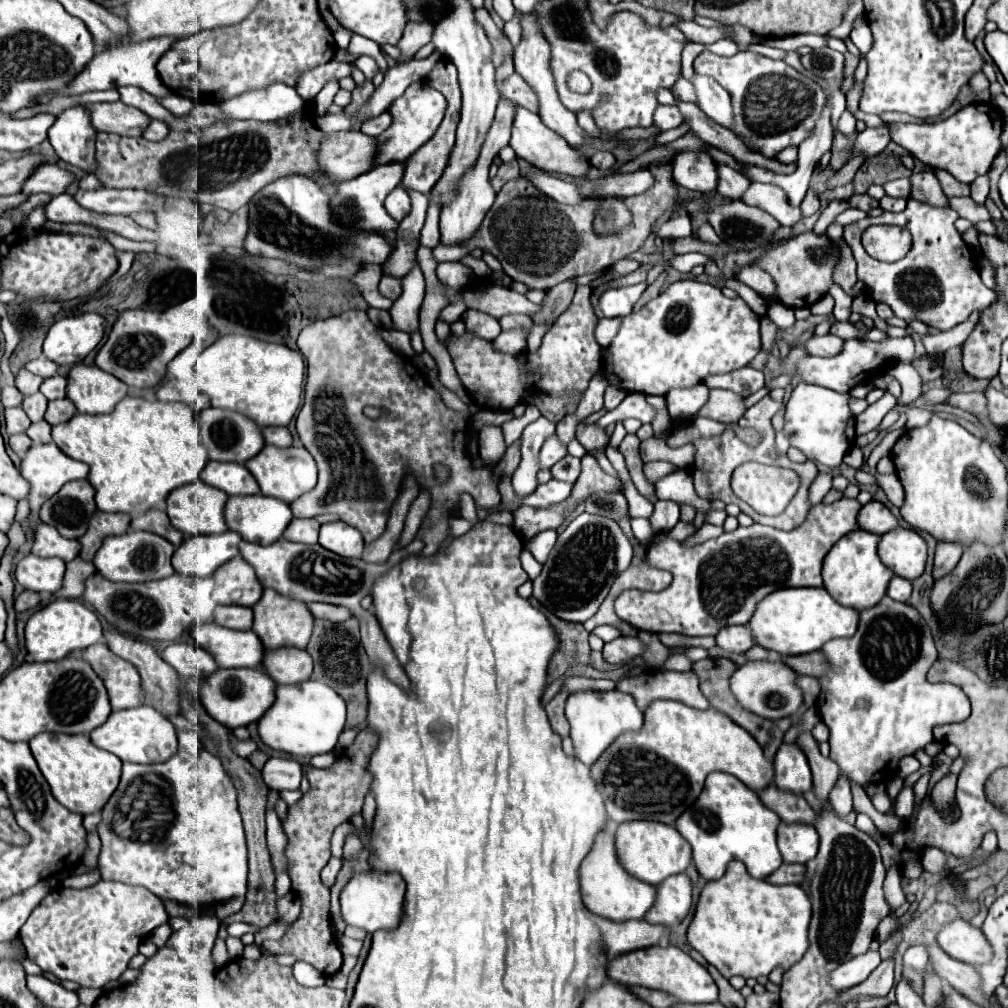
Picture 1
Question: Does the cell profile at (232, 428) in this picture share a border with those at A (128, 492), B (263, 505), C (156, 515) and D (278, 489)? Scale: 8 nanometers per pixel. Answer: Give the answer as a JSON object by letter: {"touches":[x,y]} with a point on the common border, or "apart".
{"A":{"touches":[203,446]},"B":"apart","C":"apart","D":{"touches":[255,454]}}

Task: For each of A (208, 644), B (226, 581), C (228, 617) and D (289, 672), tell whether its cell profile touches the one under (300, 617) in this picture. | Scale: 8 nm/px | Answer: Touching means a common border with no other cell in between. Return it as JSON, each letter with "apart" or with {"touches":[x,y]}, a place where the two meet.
{"A":{"touches":[259,638]},"B":{"touches":[259,598]},"C":{"touches":[252,617]},"D":{"touches":[284,647]}}

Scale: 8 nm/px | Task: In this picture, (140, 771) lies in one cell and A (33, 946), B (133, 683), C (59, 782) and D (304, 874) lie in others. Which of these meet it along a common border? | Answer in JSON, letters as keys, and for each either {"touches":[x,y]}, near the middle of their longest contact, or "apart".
{"A":{"touches":[135,885]},"B":"apart","C":{"touches":[115,790]},"D":"apart"}

